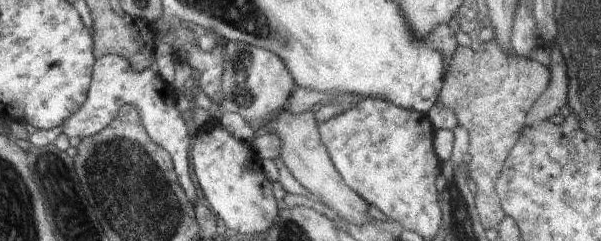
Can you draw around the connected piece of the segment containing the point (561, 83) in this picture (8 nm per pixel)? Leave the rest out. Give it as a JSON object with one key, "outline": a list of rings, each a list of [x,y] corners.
{"outline":[[[556,42],[552,44],[550,58],[551,63],[548,68],[551,70],[551,80],[549,86],[525,115],[526,126],[547,120],[558,114],[563,106],[567,106],[567,90],[569,90],[567,66]]]}

